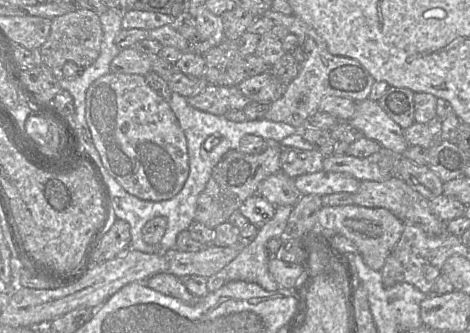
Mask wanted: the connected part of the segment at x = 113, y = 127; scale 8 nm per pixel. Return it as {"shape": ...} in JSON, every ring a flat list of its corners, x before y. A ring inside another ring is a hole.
{"shape":[[108,73,95,80,87,89,85,119,89,127,93,143,98,151,102,164,107,172,131,195,146,201,169,200,176,196,183,188,189,175,189,156,186,136,179,124,176,115,171,110,169,103,153,90,142,75]]}

